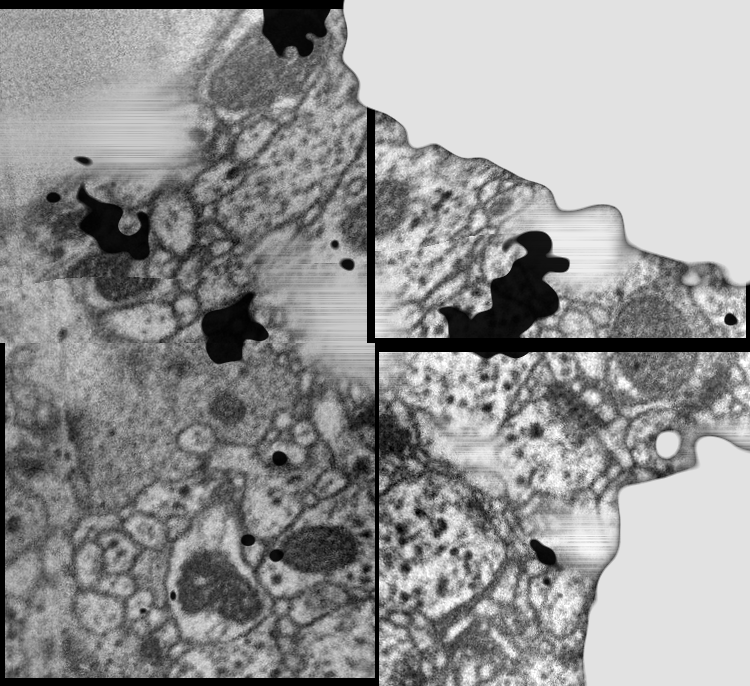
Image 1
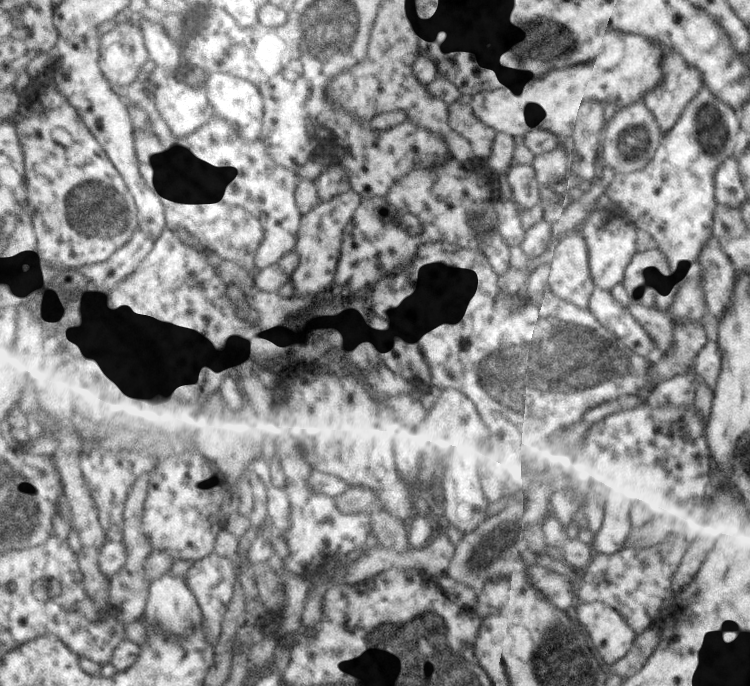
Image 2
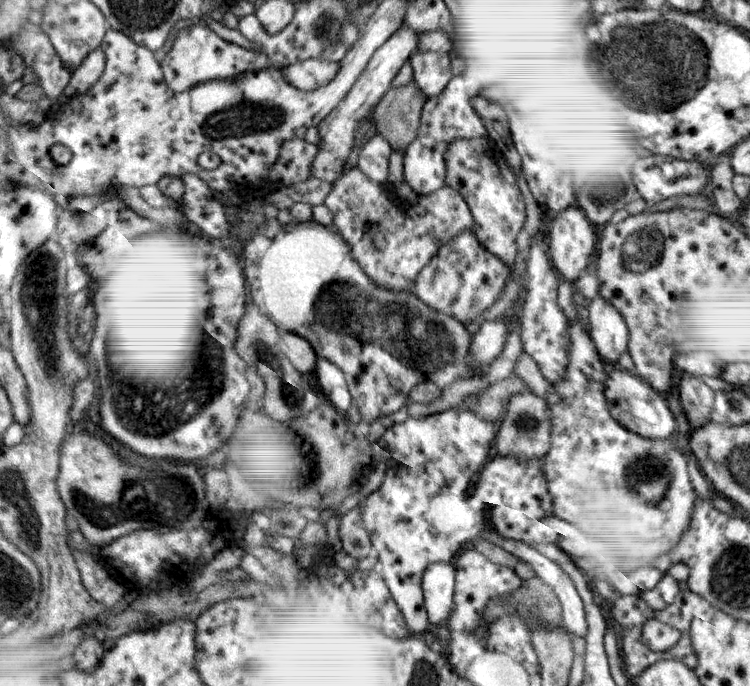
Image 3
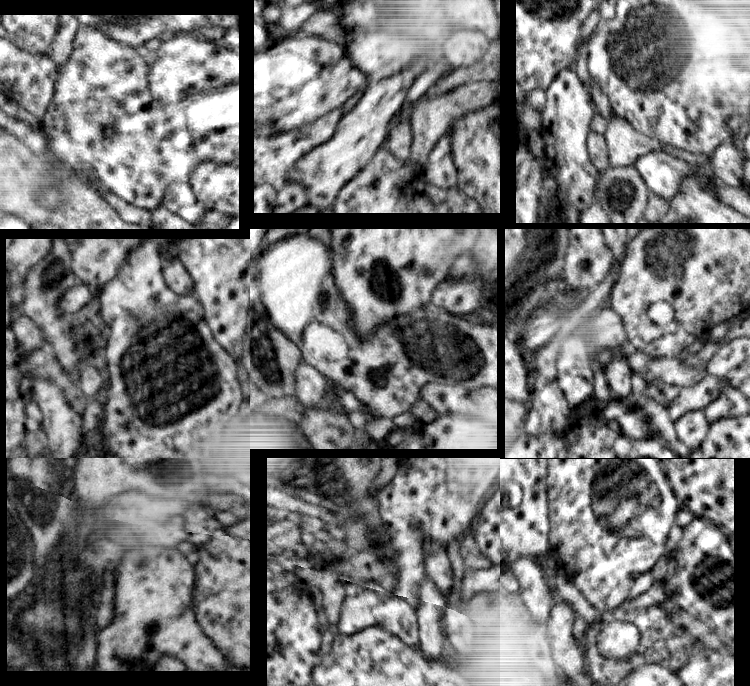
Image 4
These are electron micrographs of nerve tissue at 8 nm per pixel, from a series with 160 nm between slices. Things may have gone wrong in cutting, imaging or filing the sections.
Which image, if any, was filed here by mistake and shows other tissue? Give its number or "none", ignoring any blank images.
1

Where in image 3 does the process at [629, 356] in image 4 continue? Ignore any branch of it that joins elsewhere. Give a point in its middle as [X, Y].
[703, 362]

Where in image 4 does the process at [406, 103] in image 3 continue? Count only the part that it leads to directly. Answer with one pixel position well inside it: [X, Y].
[488, 67]

